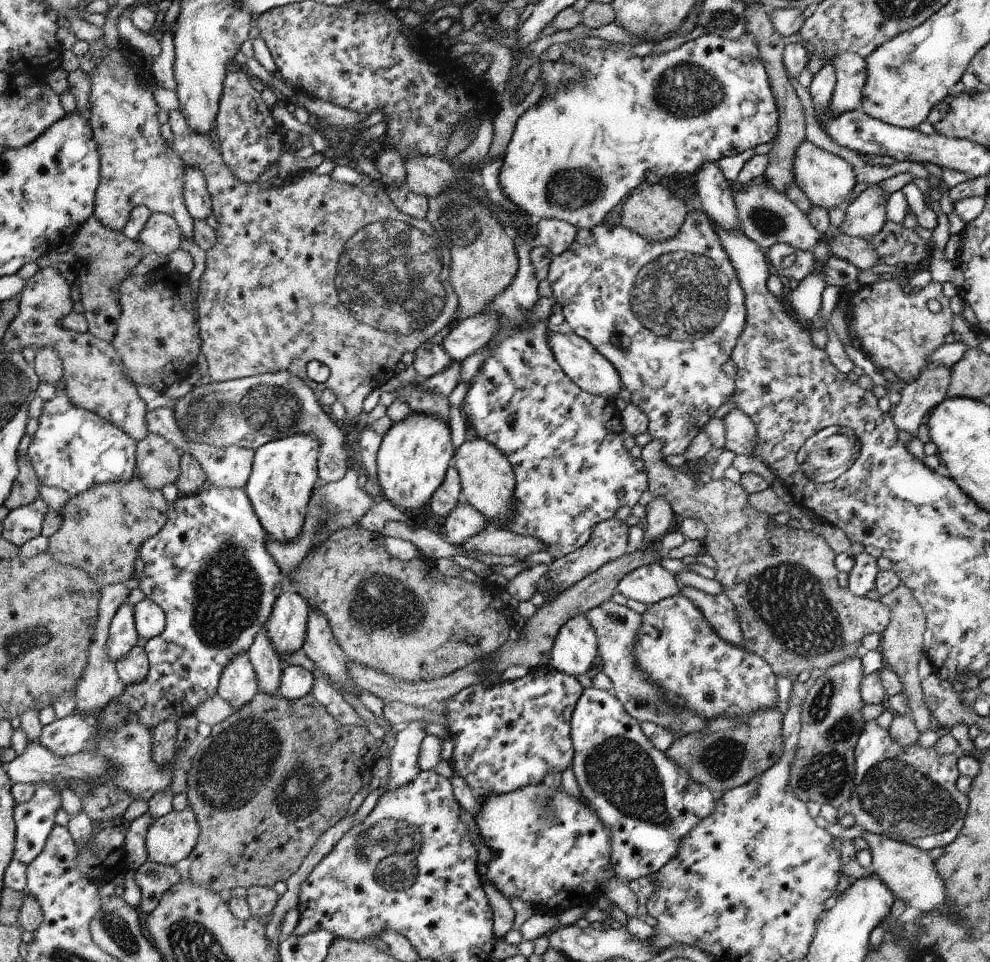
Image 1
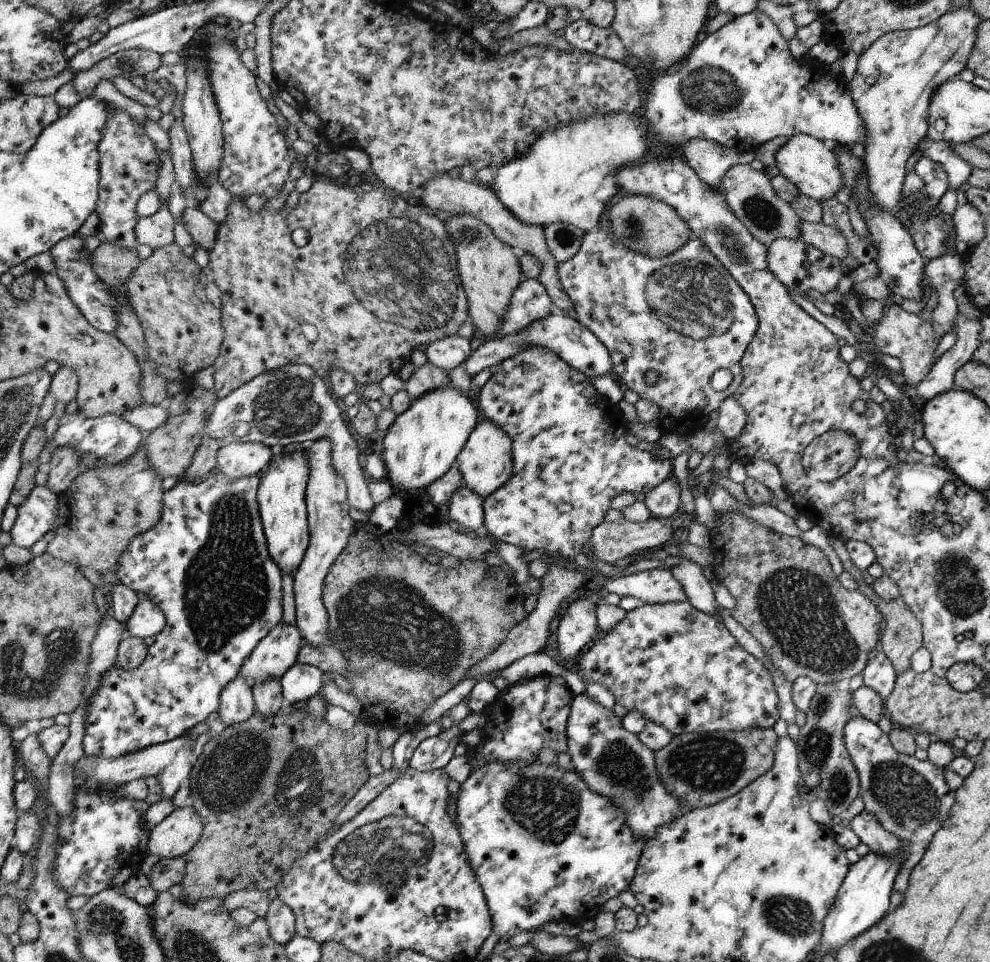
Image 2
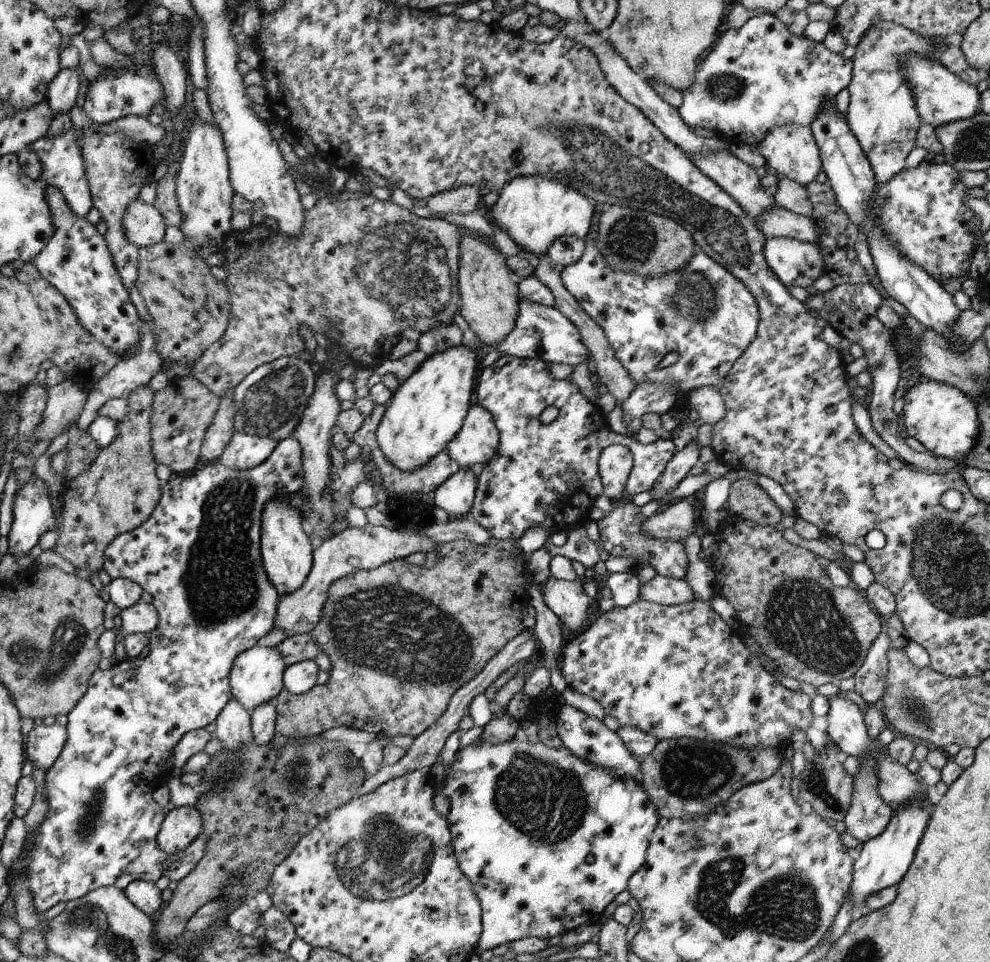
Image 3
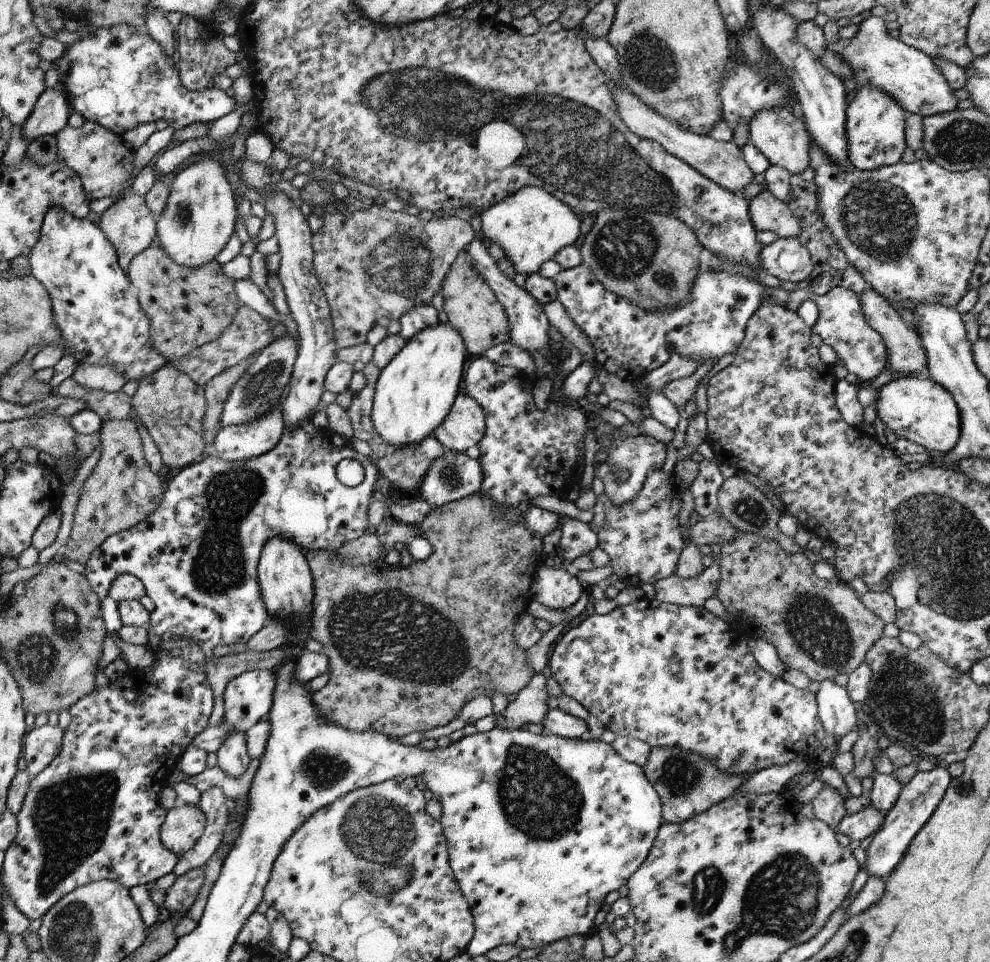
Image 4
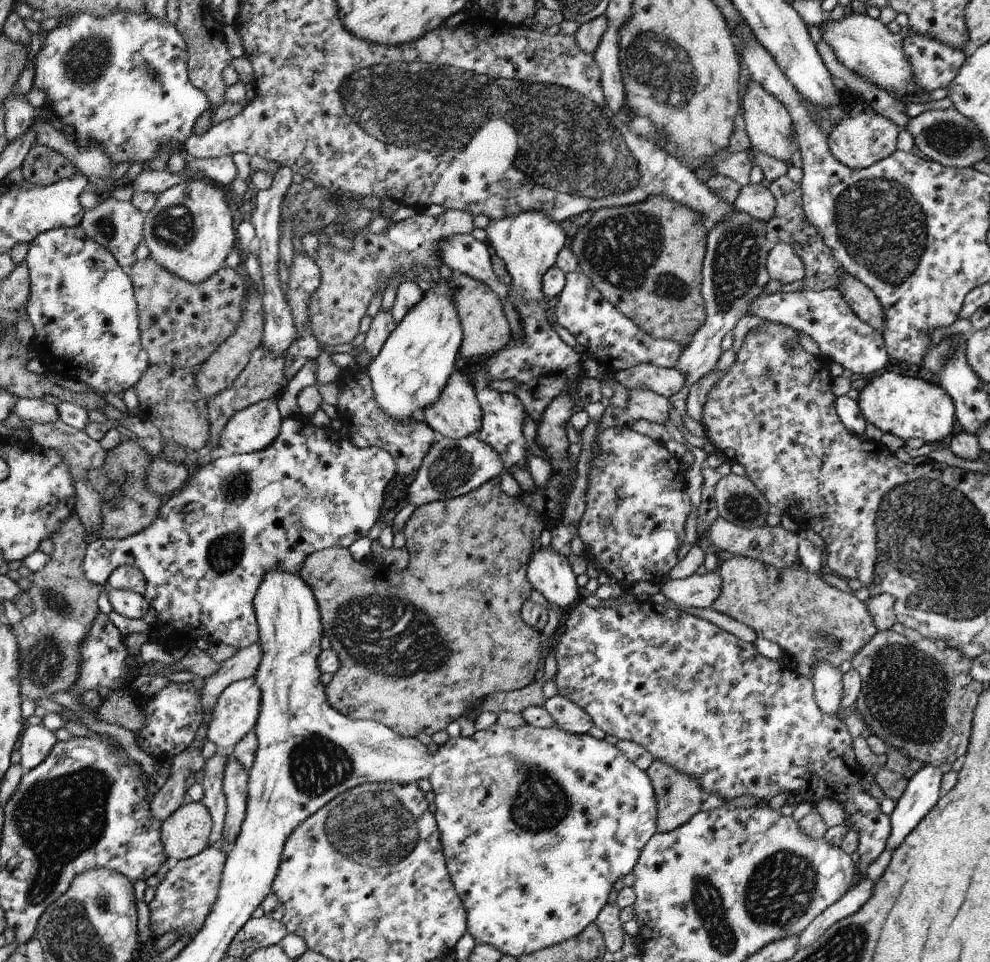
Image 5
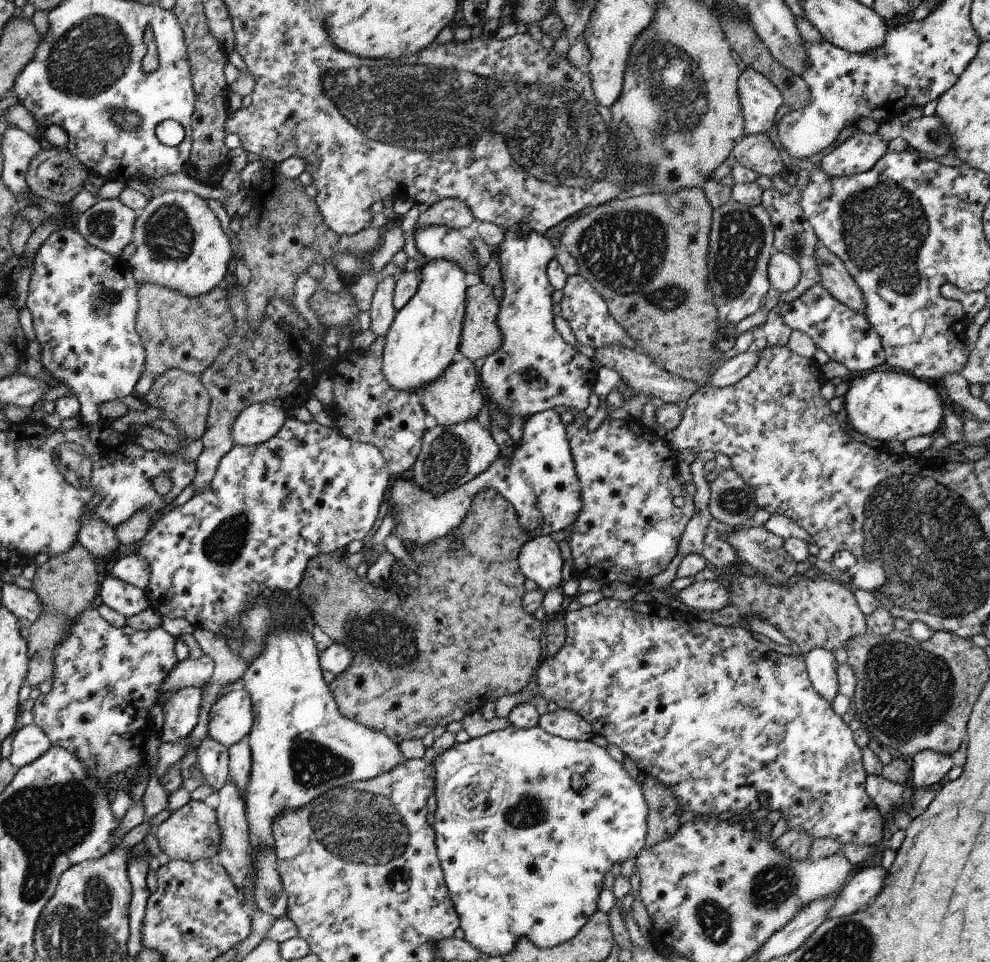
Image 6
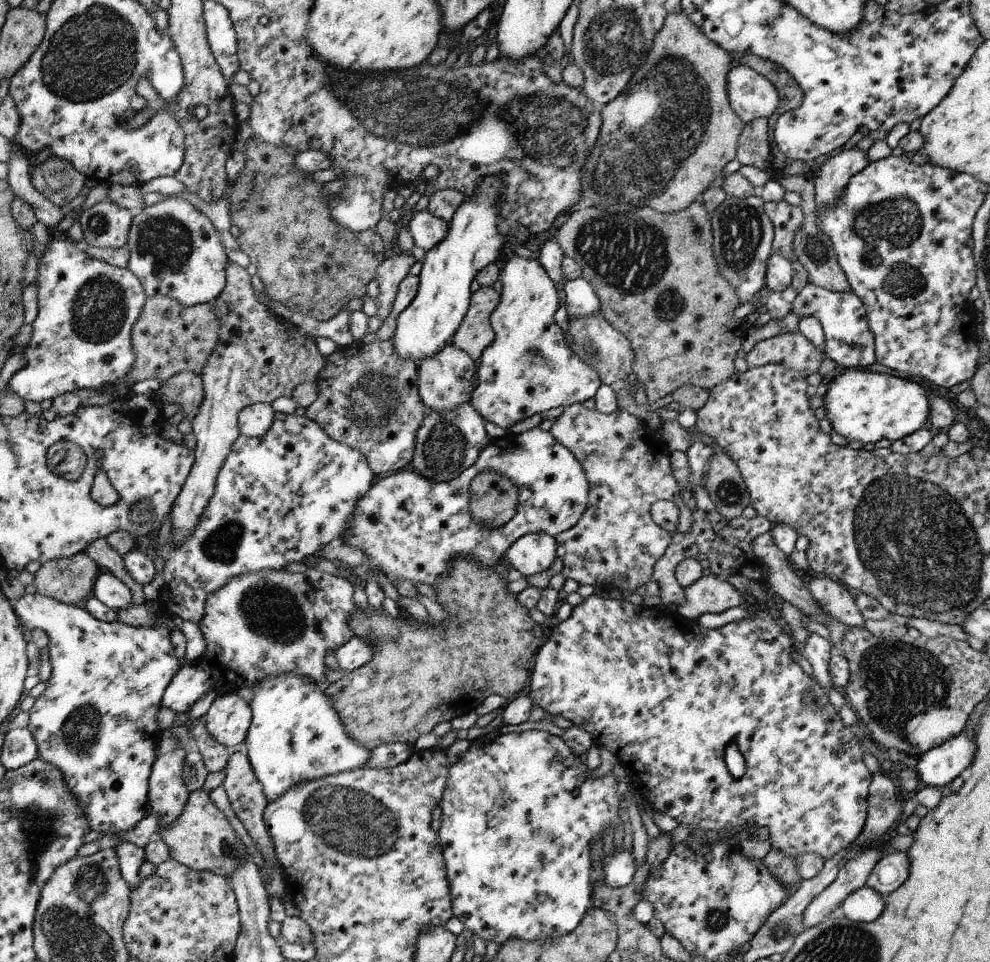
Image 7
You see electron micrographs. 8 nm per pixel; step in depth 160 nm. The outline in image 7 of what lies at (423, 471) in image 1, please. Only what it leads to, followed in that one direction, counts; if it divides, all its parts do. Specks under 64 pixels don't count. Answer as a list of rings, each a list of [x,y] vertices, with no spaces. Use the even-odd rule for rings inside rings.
[[[488,177],[479,186],[475,197],[466,197],[457,210],[443,242],[425,252],[419,274],[418,296],[398,314],[397,329],[393,336],[395,351],[405,359],[418,363],[435,357],[452,340],[471,304],[470,284],[486,266],[496,263],[502,252],[506,235],[498,232],[501,212],[499,200],[505,184],[498,177]]]

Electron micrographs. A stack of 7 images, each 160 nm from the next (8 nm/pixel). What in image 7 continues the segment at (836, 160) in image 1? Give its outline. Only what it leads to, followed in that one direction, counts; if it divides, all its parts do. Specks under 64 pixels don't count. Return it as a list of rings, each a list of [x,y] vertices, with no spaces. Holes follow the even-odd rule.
[[[738,61],[728,74],[728,94],[735,113],[746,123],[758,120],[760,117],[772,116],[778,104],[778,90],[764,75],[755,71],[752,63]]]

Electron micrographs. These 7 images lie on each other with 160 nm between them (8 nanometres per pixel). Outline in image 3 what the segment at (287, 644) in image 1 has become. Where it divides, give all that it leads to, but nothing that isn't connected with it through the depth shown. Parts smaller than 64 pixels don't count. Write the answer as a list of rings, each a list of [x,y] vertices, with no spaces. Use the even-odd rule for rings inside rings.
[[[252,647],[244,650],[234,658],[232,663],[230,672],[232,698],[236,698],[249,714],[257,706],[274,701],[277,694],[283,690],[283,674],[287,667],[282,654],[276,650],[276,647]]]

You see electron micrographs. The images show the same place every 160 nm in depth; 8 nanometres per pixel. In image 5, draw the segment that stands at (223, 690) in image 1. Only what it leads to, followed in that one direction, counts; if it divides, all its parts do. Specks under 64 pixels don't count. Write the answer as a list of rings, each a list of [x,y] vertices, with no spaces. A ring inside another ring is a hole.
[[[227,751],[227,765],[223,778],[223,791],[227,802],[222,838],[232,843],[239,837],[243,822],[246,820],[247,785],[250,782],[250,770]]]

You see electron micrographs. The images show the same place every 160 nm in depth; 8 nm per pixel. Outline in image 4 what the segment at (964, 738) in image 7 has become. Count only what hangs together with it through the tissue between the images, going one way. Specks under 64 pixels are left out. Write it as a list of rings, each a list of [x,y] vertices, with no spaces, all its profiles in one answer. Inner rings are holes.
[[[938,763],[930,771],[918,771],[910,779],[910,782],[902,787],[895,805],[885,814],[880,830],[865,844],[868,854],[863,866],[868,871],[869,876],[880,876],[884,880],[888,878],[892,870],[902,860],[912,839],[934,814],[938,804],[942,802],[948,786],[950,786],[950,773],[946,765]]]

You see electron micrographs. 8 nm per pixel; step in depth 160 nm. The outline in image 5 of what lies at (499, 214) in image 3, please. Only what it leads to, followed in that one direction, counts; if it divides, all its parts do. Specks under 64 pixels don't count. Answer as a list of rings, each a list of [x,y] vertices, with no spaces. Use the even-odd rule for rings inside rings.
[[[528,211],[497,221],[491,220],[485,228],[488,246],[492,249],[492,252],[504,261],[510,275],[511,298],[522,326],[522,336],[519,339],[514,339],[512,336],[512,339],[501,351],[487,357],[485,363],[482,364],[482,368],[490,374],[492,380],[512,380],[512,382],[516,382],[516,388],[512,394],[516,395],[520,402],[523,402],[526,413],[536,423],[542,418],[555,398],[572,386],[575,379],[581,382],[586,377],[586,371],[582,372],[582,366],[580,366],[581,354],[576,352],[574,347],[564,344],[564,341],[560,339],[560,336],[548,321],[548,317],[546,317],[546,312],[549,311],[549,298],[543,291],[543,276],[548,269],[556,264],[559,256],[558,252],[562,252],[564,244],[566,244],[564,232],[560,230],[558,224],[554,224],[554,221],[550,216],[543,215],[539,211]]]

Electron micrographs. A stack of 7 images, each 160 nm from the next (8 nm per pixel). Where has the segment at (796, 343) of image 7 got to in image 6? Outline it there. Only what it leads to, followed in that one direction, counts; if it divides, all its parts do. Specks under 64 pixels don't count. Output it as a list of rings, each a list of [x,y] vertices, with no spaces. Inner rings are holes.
[[[761,343],[755,344],[747,352],[724,361],[718,370],[712,372],[708,386],[712,386],[712,388],[728,387],[742,381],[742,378],[747,377],[759,365],[761,346]]]

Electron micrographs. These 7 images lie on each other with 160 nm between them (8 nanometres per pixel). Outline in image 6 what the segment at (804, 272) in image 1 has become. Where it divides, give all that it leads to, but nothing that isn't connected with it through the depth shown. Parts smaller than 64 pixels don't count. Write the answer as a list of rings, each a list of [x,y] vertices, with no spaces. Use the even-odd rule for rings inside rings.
[[[777,251],[772,254],[770,263],[770,278],[772,289],[781,294],[796,287],[800,281],[802,272],[798,262],[790,254]]]

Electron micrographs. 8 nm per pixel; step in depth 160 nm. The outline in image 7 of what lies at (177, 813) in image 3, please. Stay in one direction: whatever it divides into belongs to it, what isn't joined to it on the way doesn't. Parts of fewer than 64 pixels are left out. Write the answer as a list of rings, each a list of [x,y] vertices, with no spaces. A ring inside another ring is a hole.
[[[203,788],[192,791],[183,813],[157,832],[157,837],[168,845],[172,859],[195,871],[212,871],[227,879],[245,858],[247,850],[241,841],[243,836],[231,816],[220,811]]]

